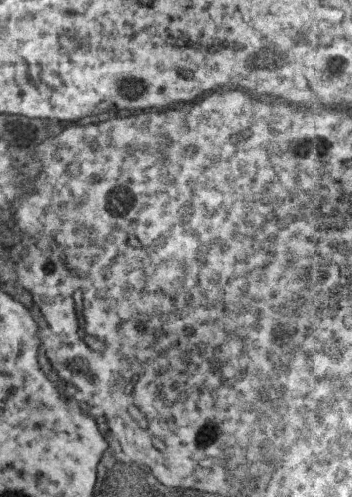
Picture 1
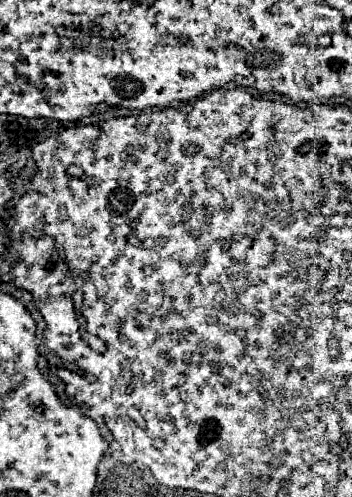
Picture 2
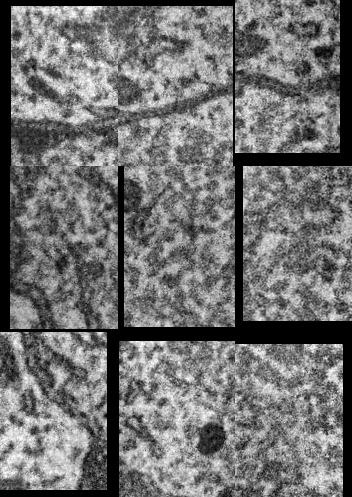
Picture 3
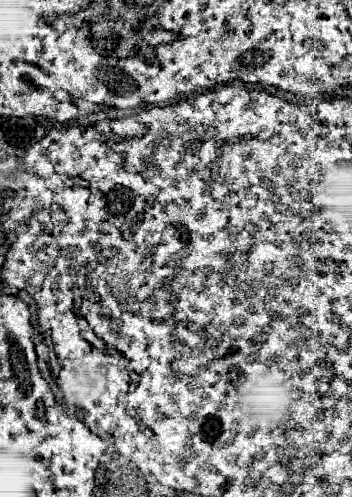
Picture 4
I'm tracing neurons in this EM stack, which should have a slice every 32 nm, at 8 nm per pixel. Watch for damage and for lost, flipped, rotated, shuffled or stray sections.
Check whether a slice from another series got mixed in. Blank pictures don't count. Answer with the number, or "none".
none

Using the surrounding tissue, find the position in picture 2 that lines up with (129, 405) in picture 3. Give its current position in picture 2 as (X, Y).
(128, 396)

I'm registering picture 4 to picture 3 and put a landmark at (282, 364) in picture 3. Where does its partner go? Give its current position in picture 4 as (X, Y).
(292, 352)

